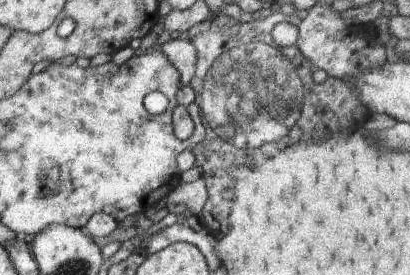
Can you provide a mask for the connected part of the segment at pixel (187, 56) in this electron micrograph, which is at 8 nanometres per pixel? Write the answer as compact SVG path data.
M172 39L162 45L162 51L170 58L174 67L181 71L183 85L191 85L196 75L198 50L191 39Z

